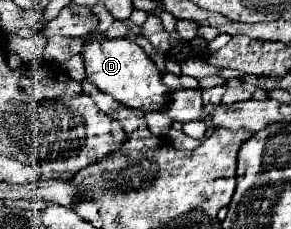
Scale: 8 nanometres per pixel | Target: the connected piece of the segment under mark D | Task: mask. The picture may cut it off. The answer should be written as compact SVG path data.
M92 32L84 38L80 56L84 60L88 82L96 84L102 92L116 98L128 108L138 110L162 110L168 100L168 86L160 82L160 70L146 56L146 52L130 38L112 38L108 40L100 32Z

